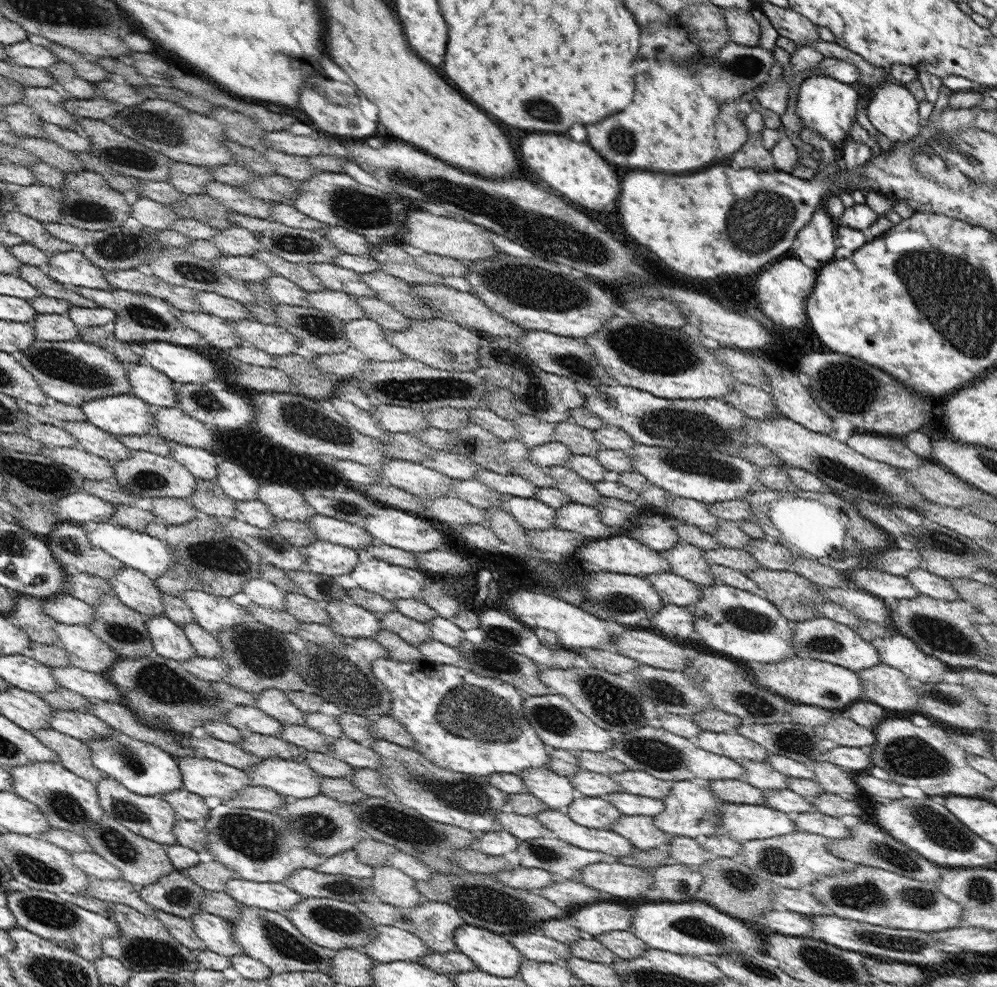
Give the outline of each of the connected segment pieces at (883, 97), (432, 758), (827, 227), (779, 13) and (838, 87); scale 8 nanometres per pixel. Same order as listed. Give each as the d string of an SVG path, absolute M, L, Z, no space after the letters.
M883 82L879 86L873 87L873 96L869 103L863 106L867 119L875 130L891 142L908 141L915 139L921 134L921 120L917 113L917 102L903 86Z
M379 658L371 664L371 672L376 680L383 684L391 695L389 716L405 726L415 745L415 752L424 756L435 766L453 772L485 777L493 773L517 774L527 768L543 767L549 760L547 746L530 728L522 713L524 697L511 684L495 678L477 676L464 668L439 666L433 663L433 678L421 674L419 661L401 662L393 659Z
M822 203L818 204L817 208L812 212L808 223L803 225L803 228L800 228L795 235L794 242L790 248L791 255L795 256L805 266L817 270L823 263L834 258L833 252L835 252L837 246L834 238L835 227L835 220L827 214Z
M767 1L759 2L754 7L767 17L777 32L792 40L796 45L807 46L813 41L821 41L816 33L817 26L798 12L781 8Z
M810 73L799 81L797 92L796 116L801 120L803 128L821 134L838 152L845 139L861 142L867 147L873 145L874 140L856 123L857 92L851 86L834 80L833 78Z

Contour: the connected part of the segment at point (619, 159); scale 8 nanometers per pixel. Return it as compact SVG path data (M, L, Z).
M649 22L648 24L645 24L645 26L641 26L641 48L639 48L639 56L641 58L637 58L637 62L635 62L635 92L633 92L633 100L631 100L631 104L627 104L627 108L623 108L621 112L617 112L617 114L611 114L611 116L605 116L601 122L597 122L597 124L585 124L585 130L587 130L587 144L597 152L597 154L601 154L607 162L613 162L613 164L617 164L617 166L627 166L627 168L641 168L641 170L645 170L645 168L655 168L655 170L651 170L651 172L687 172L687 170L697 170L697 168L701 168L701 166L707 166L707 164L711 164L711 160L715 158L715 152L716 152L716 142L715 142L715 137L713 135L713 132L715 132L715 123L718 122L718 111L719 111L719 106L716 103L716 100L713 97L707 96L702 90L701 85L705 83L705 78L700 78L698 76L698 72L696 70L696 74L691 74L689 72L689 65L691 65L691 57L693 55L696 55L696 60L698 57L698 54L701 54L700 49L693 44L693 41L689 38L689 33L688 30L685 27L670 27L667 24L660 24L657 22Z

